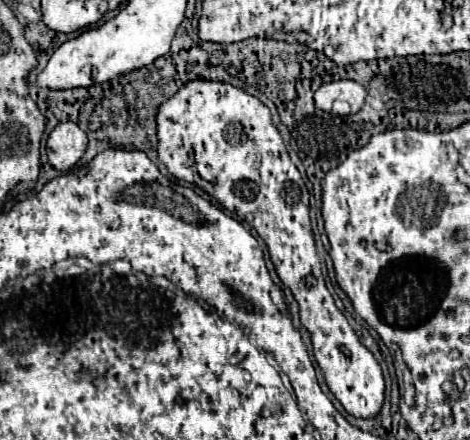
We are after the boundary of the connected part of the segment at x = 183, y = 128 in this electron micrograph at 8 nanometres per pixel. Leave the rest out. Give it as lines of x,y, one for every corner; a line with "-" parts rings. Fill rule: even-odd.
194,79
194,81
188,81
176,95
172,95
166,103
160,105
156,123
158,123
158,157
168,167
168,171
176,179
196,183
198,187
204,185
204,189
214,199
218,199
228,211
236,213
242,221
250,223
258,231
258,235
266,241
270,259
276,267
280,281
286,287
290,287
290,291
294,293
300,305
302,325
310,331
314,357
334,397
354,417
362,417
362,419
376,417
382,409
384,391
386,391
382,367
376,361
376,357
360,343
358,335
354,333
354,329
350,327
342,311
336,307
332,295
328,293
324,285
324,275
320,269
320,259
316,253
314,235
310,227
310,215
308,215
310,195
300,171
290,161
282,135
274,127
268,107
258,97
246,93
240,87
234,87
232,83

